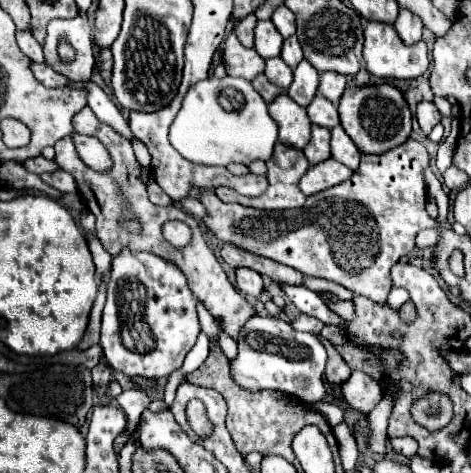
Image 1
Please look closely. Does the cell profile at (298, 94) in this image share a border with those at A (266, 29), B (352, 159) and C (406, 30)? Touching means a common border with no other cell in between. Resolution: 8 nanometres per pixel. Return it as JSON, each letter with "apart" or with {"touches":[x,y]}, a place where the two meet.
{"A":"apart","B":"apart","C":"apart"}

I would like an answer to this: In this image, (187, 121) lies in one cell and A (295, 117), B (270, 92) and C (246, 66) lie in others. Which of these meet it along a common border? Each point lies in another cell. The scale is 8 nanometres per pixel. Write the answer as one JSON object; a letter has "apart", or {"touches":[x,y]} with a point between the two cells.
{"A":{"touches":[273,120]},"B":{"touches":[258,93]},"C":{"touches":[240,76]}}

